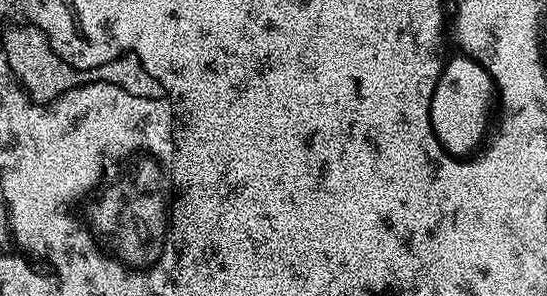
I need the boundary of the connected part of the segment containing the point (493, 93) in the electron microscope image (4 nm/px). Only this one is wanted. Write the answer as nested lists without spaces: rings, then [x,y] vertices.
[[[441,27],[441,63],[437,63],[433,91],[429,91],[429,107],[429,135],[441,147],[441,155],[453,159],[453,163],[477,163],[481,155],[489,155],[489,147],[505,131],[505,91],[501,91],[501,79],[493,75],[493,67],[485,59],[477,59],[457,39],[457,27]]]

